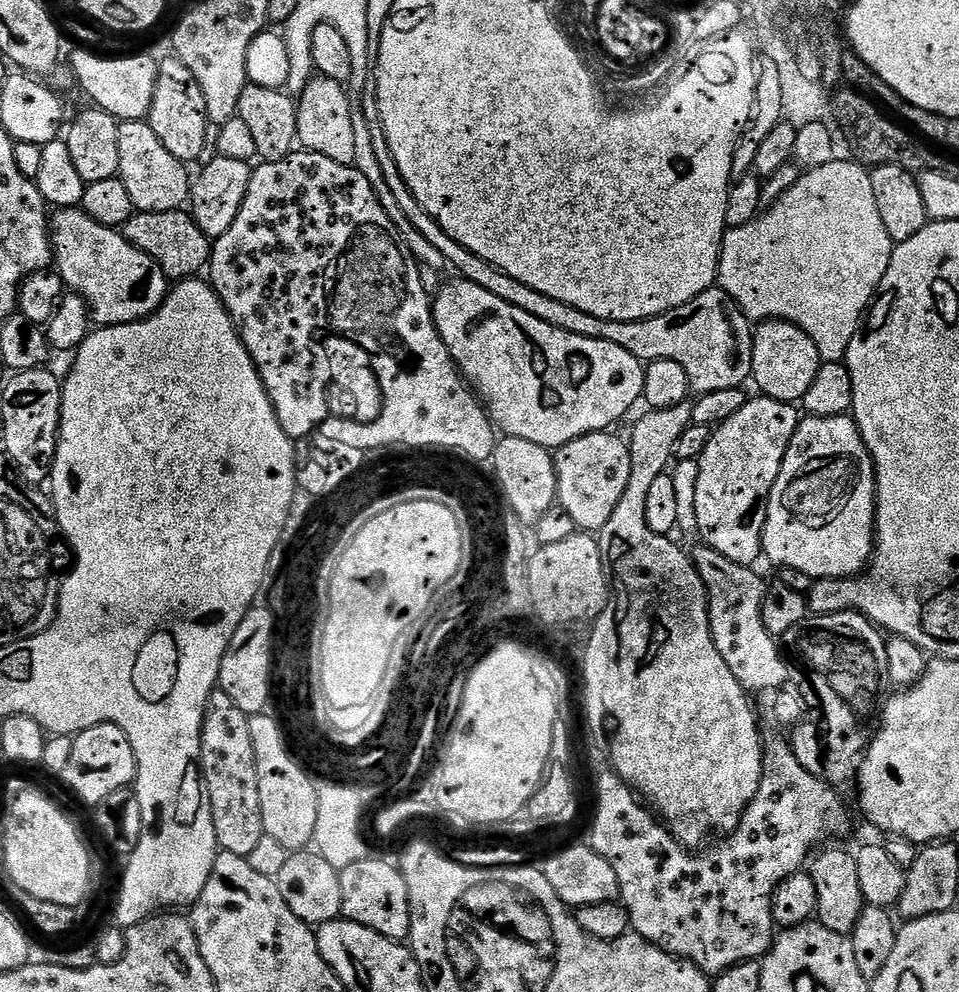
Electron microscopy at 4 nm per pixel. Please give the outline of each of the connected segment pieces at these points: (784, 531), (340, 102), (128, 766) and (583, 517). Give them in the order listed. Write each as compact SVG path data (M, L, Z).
M805 415L796 428L794 438L790 438L788 449L782 462L782 470L778 474L778 482L774 482L774 490L768 499L768 513L764 523L764 542L762 545L763 555L768 556L772 564L776 564L777 569L793 568L815 578L816 580L847 580L855 578L867 569L874 551L874 541L876 538L876 466L872 463L872 455L858 430L855 420L851 415L831 416L822 418L821 416Z
M318 74L313 77L298 98L299 130L297 141L305 151L320 153L324 157L332 158L334 162L338 162L340 165L353 165L356 156L356 141L351 110L354 104L353 101L350 101L345 90L347 89L343 83L326 76Z
M99 724L90 730L77 732L70 750L70 762L66 762L62 780L72 787L72 792L89 806L100 804L110 794L129 787L136 779L136 755L130 746L130 738L118 726Z
M608 430L591 432L588 436L564 444L554 456L559 507L574 518L577 529L588 534L599 533L600 528L610 522L610 514L614 514L614 506L618 506L622 494L626 494L626 482L630 481L629 445L612 434Z

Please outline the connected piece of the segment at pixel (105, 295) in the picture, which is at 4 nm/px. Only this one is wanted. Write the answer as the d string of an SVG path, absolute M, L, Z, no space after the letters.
M61 208L53 211L50 216L50 235L55 271L60 273L69 293L84 299L91 319L97 325L129 324L135 320L145 320L147 316L154 315L160 308L160 303L167 298L170 281L158 262L136 248L131 241L125 240L117 229L94 222L94 218L90 218L80 208Z

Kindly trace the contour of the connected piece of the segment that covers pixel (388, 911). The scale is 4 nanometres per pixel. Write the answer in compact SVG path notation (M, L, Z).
M369 858L339 869L342 882L342 916L391 940L407 941L410 934L410 902L406 882L395 863Z

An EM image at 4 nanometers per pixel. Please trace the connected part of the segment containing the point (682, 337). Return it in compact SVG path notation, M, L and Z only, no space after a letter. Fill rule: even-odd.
M392 174L387 179L398 205L405 211L409 221L431 245L436 246L445 255L449 265L453 269L456 267L460 271L457 273L463 279L490 290L490 294L498 294L498 298L518 306L518 310L526 310L526 314L534 314L534 318L542 318L542 322L550 322L550 326L558 326L558 330L566 330L570 334L595 340L614 342L642 362L678 362L678 366L682 366L682 370L686 370L690 378L692 392L700 396L706 396L712 391L739 388L749 383L752 375L754 328L742 309L734 302L734 298L730 298L730 294L726 294L723 288L707 288L705 292L698 294L698 298L645 320L594 318L582 310L574 310L574 306L566 306L554 298L546 298L546 294L538 294L538 290L510 278L506 273L498 271L490 262L478 258L473 252L454 242L454 238L450 238L446 230L442 230L442 226L438 226L433 216L416 201L400 175Z

